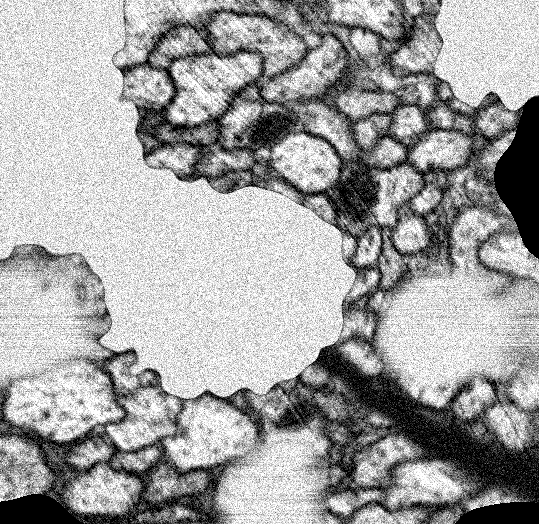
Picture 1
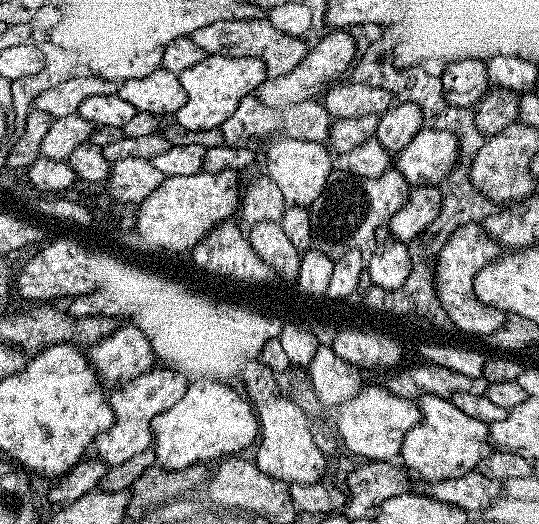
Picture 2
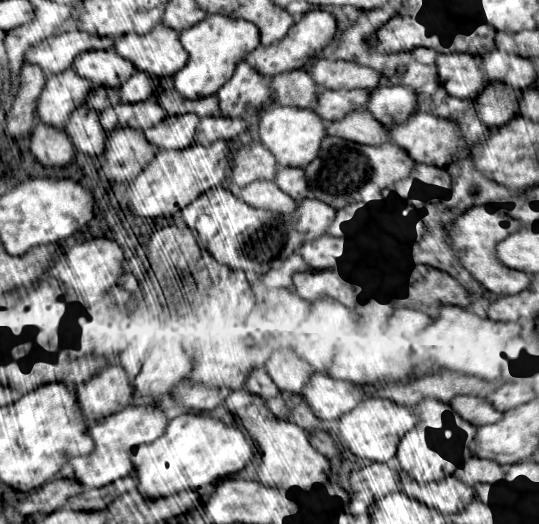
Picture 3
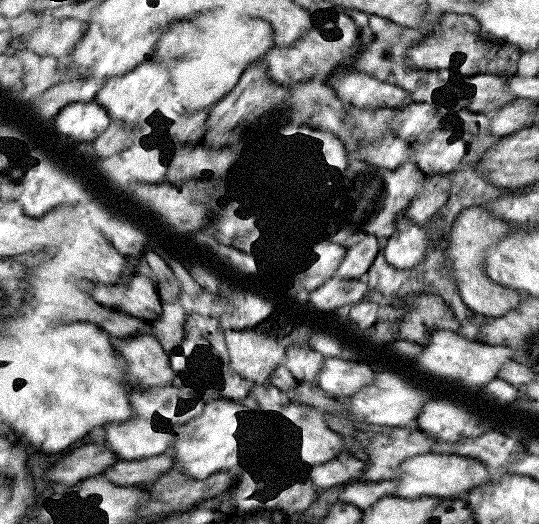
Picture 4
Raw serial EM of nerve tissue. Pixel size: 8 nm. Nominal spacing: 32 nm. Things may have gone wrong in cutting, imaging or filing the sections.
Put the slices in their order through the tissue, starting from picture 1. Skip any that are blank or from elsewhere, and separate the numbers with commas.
1, 4, 2, 3

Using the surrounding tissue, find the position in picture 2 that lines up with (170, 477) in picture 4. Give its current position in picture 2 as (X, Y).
(155, 472)

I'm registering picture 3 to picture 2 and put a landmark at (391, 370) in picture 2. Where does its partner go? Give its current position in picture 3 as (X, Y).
(399, 383)

